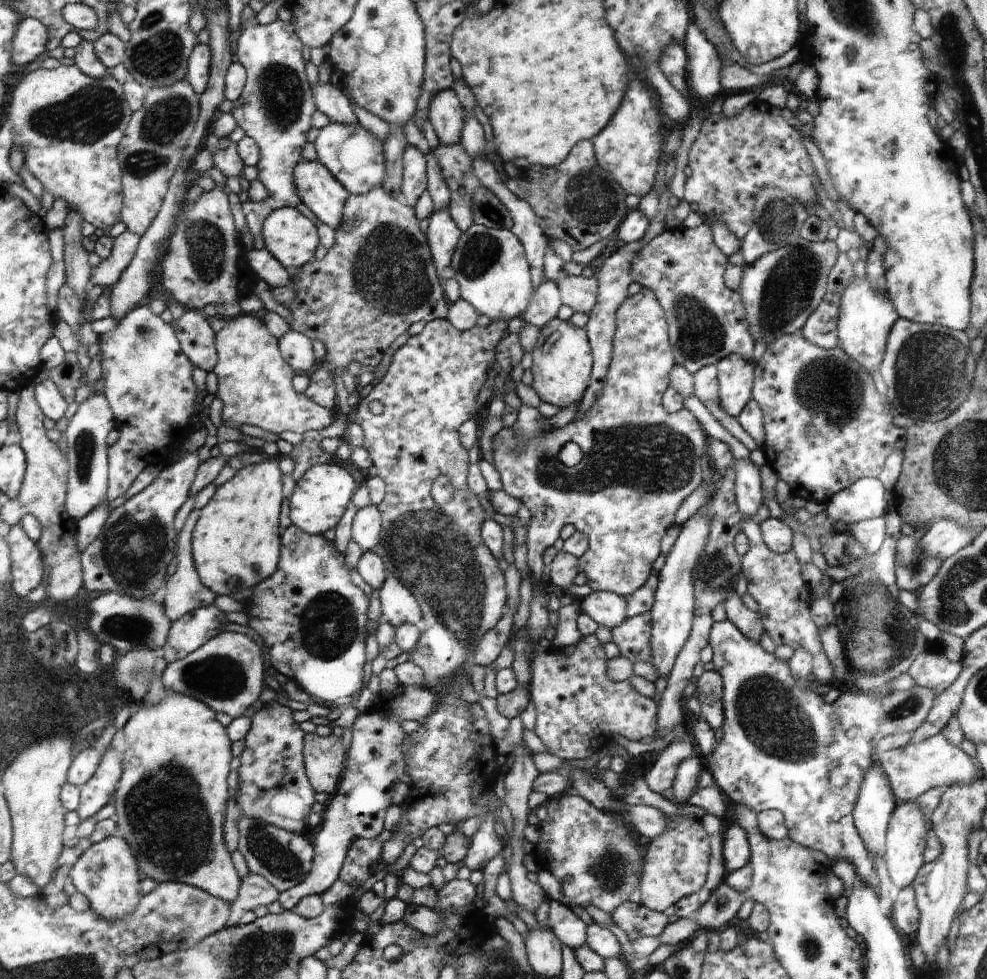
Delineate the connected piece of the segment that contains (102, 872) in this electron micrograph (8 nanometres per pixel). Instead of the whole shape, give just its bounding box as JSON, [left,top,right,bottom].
[70,834,145,921]

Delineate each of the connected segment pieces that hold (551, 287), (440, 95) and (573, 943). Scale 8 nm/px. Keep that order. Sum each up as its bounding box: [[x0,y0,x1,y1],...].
[[519,280,563,328],[427,87,465,144],[548,901,587,948]]

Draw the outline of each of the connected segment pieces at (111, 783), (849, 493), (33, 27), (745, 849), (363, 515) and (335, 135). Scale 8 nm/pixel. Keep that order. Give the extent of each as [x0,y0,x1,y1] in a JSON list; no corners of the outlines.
[[78,744,124,821],[827,477,888,520],[13,17,51,64],[723,823,751,872],[351,505,381,551],[314,122,387,195]]

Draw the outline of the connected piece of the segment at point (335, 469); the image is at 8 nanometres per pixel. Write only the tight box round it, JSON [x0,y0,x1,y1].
[290,463,354,535]

